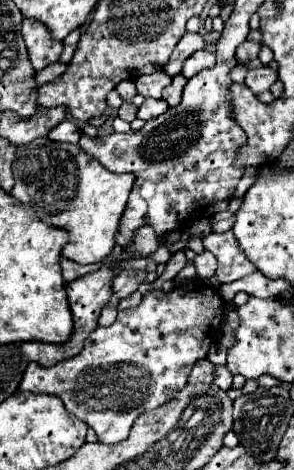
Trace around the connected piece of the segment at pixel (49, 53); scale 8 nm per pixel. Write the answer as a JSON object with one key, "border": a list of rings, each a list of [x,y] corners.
{"border":[[[24,19],[22,23],[22,37],[28,47],[30,61],[36,71],[44,69],[50,63],[56,63],[62,53],[62,41],[52,39],[50,29],[36,21],[36,19]]]}

